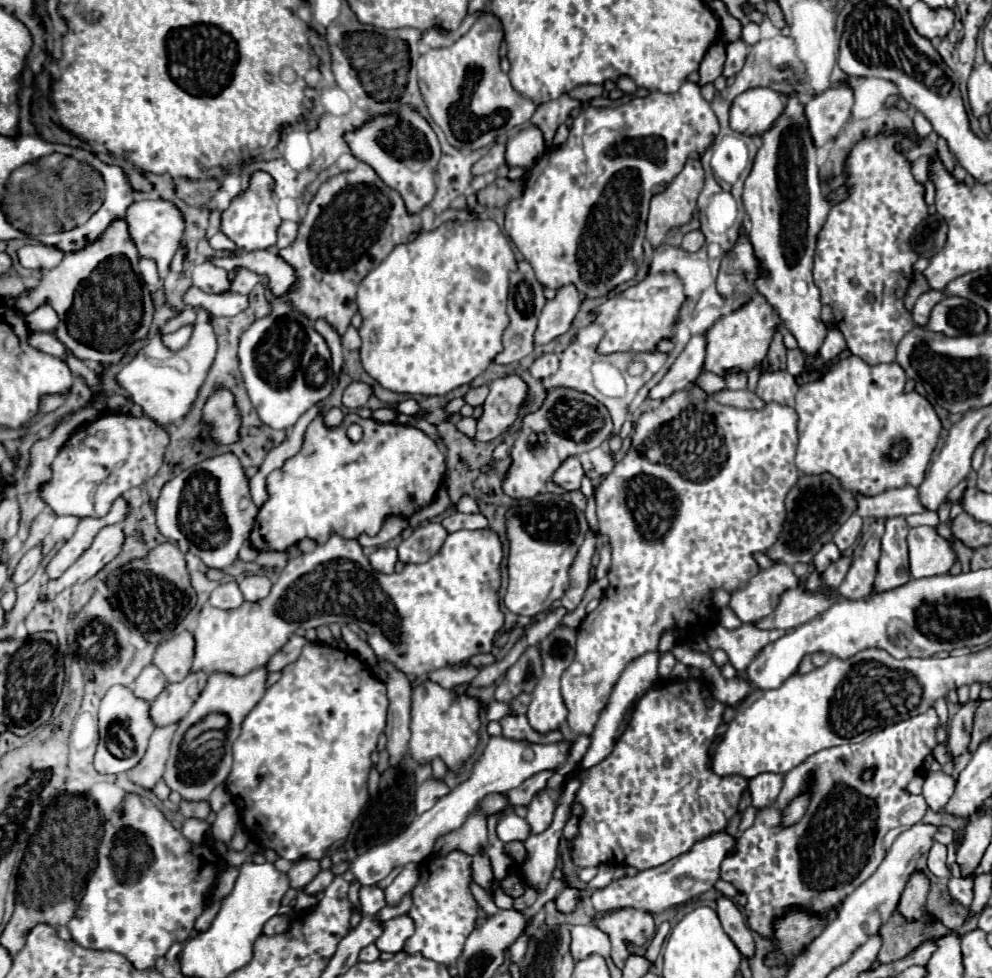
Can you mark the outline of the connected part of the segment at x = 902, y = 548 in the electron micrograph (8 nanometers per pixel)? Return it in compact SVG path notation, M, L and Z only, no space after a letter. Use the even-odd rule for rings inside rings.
M904 516L886 518L886 532L882 536L882 556L878 562L878 576L874 582L876 592L892 590L910 580L906 536L908 524Z

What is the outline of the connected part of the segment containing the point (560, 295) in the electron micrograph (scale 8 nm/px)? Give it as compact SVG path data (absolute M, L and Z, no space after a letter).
M574 286L560 288L554 300L548 300L542 310L534 342L540 346L562 336L572 326L572 320L578 314L580 302L582 302L582 294Z

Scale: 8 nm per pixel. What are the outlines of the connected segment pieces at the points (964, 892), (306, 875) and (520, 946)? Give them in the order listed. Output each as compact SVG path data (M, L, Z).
M950 878L948 894L954 902L968 906L972 902L972 878Z
M298 860L292 864L292 870L288 872L290 886L294 886L300 894L304 894L304 886L320 872L320 862L318 860Z
M526 930L526 932L522 932L522 934L520 934L520 938L510 946L510 950L512 950L512 962L518 962L518 960L524 956L528 938L530 938L530 936L528 936L528 930Z

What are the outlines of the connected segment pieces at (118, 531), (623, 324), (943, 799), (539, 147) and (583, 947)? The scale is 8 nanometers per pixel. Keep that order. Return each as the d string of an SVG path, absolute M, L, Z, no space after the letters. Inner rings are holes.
M120 524L114 526L106 526L98 532L96 540L92 542L92 546L80 556L80 560L68 568L58 580L50 580L48 588L50 594L48 598L54 598L58 592L62 592L68 586L74 586L78 582L86 582L88 578L96 576L108 562L112 562L124 546L124 530Z
M648 274L640 284L630 286L616 298L606 300L596 310L596 322L604 326L606 334L598 344L600 354L610 352L648 352L656 342L670 336L680 306L684 304L684 286L676 274Z
M938 770L926 776L922 796L934 812L944 812L946 802L952 798L952 794L954 794L954 780L948 774Z
M530 126L506 142L506 154L504 154L506 166L532 168L534 162L538 162L538 158L542 158L544 152L546 152L546 144L542 132L536 126Z
M594 924L588 926L570 926L570 934L572 934L572 958L576 962L592 956L592 954L600 954L610 962L610 942L608 936L598 930Z

